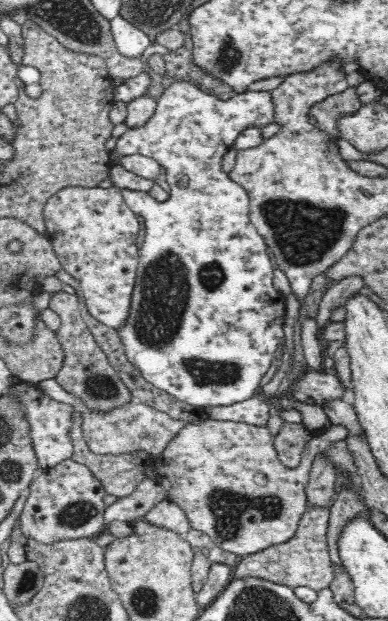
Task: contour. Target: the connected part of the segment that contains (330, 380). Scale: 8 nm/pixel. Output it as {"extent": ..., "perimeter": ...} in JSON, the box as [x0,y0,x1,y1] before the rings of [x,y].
{"extent":[287,370,344,406],"perimeter":[[[308,370],[294,382],[287,396],[305,404],[322,406],[326,401],[340,400],[344,392],[334,373]]]}

